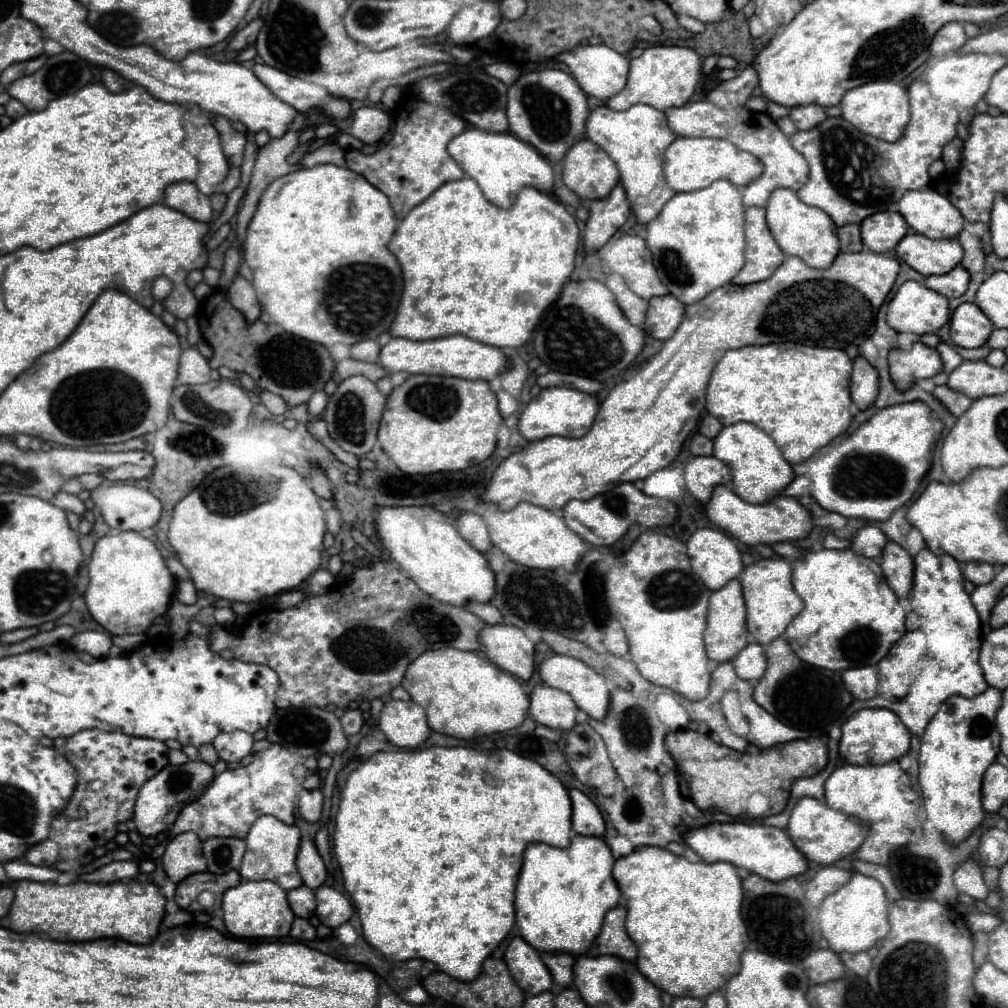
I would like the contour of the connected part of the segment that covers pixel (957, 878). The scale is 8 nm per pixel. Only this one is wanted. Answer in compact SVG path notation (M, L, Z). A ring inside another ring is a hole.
M971 859L961 863L961 867L957 867L957 871L953 873L953 881L955 881L955 887L961 893L967 893L973 899L983 901L989 895L989 889L987 889L987 885L983 881L981 865L971 861Z

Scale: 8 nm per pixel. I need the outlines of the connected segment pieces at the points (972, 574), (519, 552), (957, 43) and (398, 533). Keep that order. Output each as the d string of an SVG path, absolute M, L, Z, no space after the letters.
M969 561L969 563L963 563L961 567L963 567L963 575L965 575L965 579L969 579L969 581L975 583L975 585L989 583L989 581L995 577L993 565L989 565L989 563Z
M519 503L511 511L501 509L487 509L483 513L483 519L489 527L491 543L501 549L511 561L523 563L525 567L533 569L559 569L575 571L579 559L587 553L587 543L575 535L565 523L559 513L547 511L543 507L531 505L531 503Z
M947 23L943 25L935 39L931 41L931 55L947 55L947 53L955 53L959 51L967 41L967 35L963 31L963 25L961 23Z
M421 505L421 507L375 507L375 531L389 553L389 557L405 571L407 577L411 577L421 591L431 595L433 599L439 599L443 603L451 605L467 605L471 599L479 603L491 601L495 595L495 575L485 559L483 553L473 549L461 535L459 531L449 523L447 515L437 511L431 505Z

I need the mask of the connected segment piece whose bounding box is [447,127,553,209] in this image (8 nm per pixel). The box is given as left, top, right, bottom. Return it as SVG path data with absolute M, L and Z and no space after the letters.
M467 127L463 133L453 137L447 145L449 155L457 161L457 165L475 179L483 191L483 195L495 203L497 207L511 207L515 201L515 195L519 193L519 187L531 185L539 187L539 191L551 191L553 193L553 171L549 163L545 161L535 147L529 143L523 143L519 137L511 133L493 133L483 131L477 127Z

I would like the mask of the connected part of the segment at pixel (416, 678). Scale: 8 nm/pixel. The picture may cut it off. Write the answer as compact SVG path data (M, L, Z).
M455 647L419 655L409 663L401 685L409 691L411 699L425 709L433 731L459 739L515 729L523 723L529 709L529 697L517 677L499 669L475 651L459 651Z

